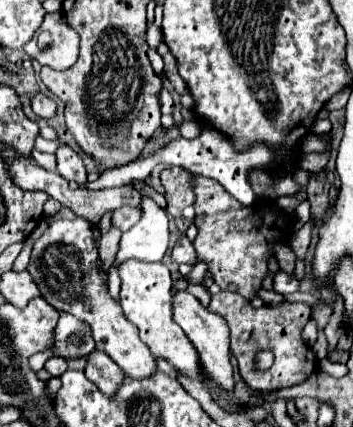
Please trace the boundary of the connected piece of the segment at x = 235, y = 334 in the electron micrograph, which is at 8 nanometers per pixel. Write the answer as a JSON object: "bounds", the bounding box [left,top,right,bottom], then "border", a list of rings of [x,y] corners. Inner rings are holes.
{"bounds":[208,292,316,392],"border":[[[220,292],[212,296],[212,302],[208,310],[216,312],[228,322],[230,328],[230,348],[234,358],[238,360],[240,376],[246,380],[246,384],[252,390],[258,392],[276,392],[280,388],[290,388],[296,384],[302,384],[314,370],[316,370],[316,356],[314,352],[302,344],[300,334],[308,322],[310,308],[304,302],[284,302],[280,306],[262,306],[252,308],[250,300],[244,300],[240,294],[234,292]],[[270,350],[274,352],[274,366],[266,372],[254,370],[256,352]]]}

